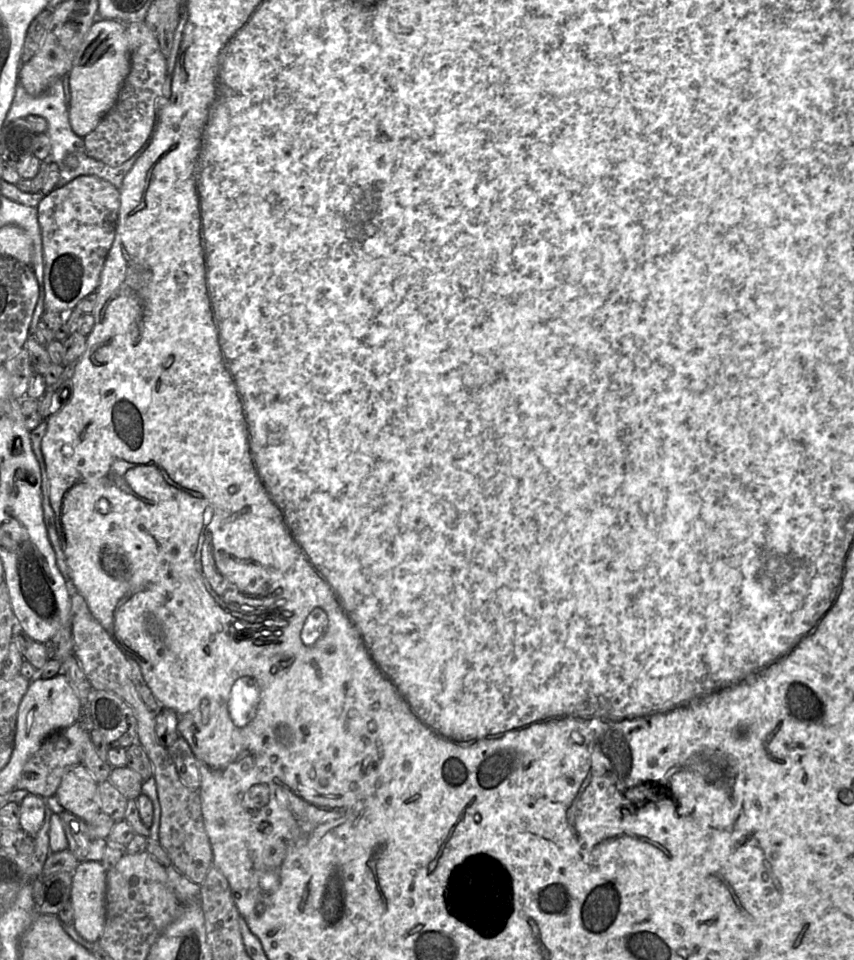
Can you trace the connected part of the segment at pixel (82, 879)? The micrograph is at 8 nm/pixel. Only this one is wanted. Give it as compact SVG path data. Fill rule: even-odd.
M99 861L81 862L72 873L72 924L78 934L91 943L99 940L104 929L106 873Z

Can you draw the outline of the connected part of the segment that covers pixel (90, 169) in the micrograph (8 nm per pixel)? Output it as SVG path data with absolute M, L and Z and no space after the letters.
M62 79L55 81L39 96L29 95L18 82L15 96L7 112L4 123L8 124L16 119L25 119L29 115L36 115L45 119L47 123L46 134L51 142L51 152L43 161L49 163L55 162L59 167L60 179L56 188L65 186L79 176L96 176L110 182L120 190L124 178L140 157L141 152L137 152L129 160L116 167L106 165L103 162L90 157L85 149L84 138L76 135L71 128L68 108Z

